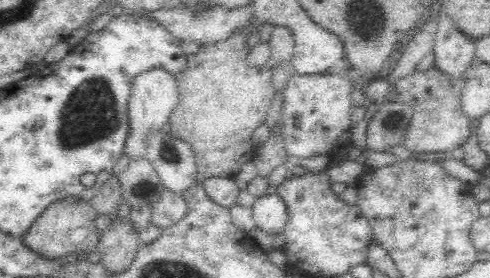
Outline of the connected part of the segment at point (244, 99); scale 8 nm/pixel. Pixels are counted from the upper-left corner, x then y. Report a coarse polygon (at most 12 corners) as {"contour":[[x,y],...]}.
{"contour":[[251,28],[189,56],[168,124],[201,182],[253,160],[276,94]]}

